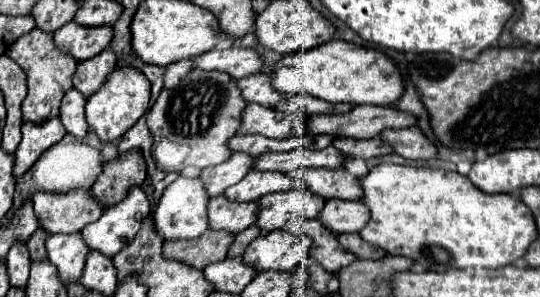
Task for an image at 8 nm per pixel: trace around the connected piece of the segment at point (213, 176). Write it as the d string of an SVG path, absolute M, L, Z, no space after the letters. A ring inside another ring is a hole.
M232 154L226 162L222 162L218 166L212 166L212 168L204 168L200 172L200 180L204 182L204 188L206 188L208 196L216 198L228 186L240 182L248 174L248 160L254 160L254 158L244 156L244 154Z

